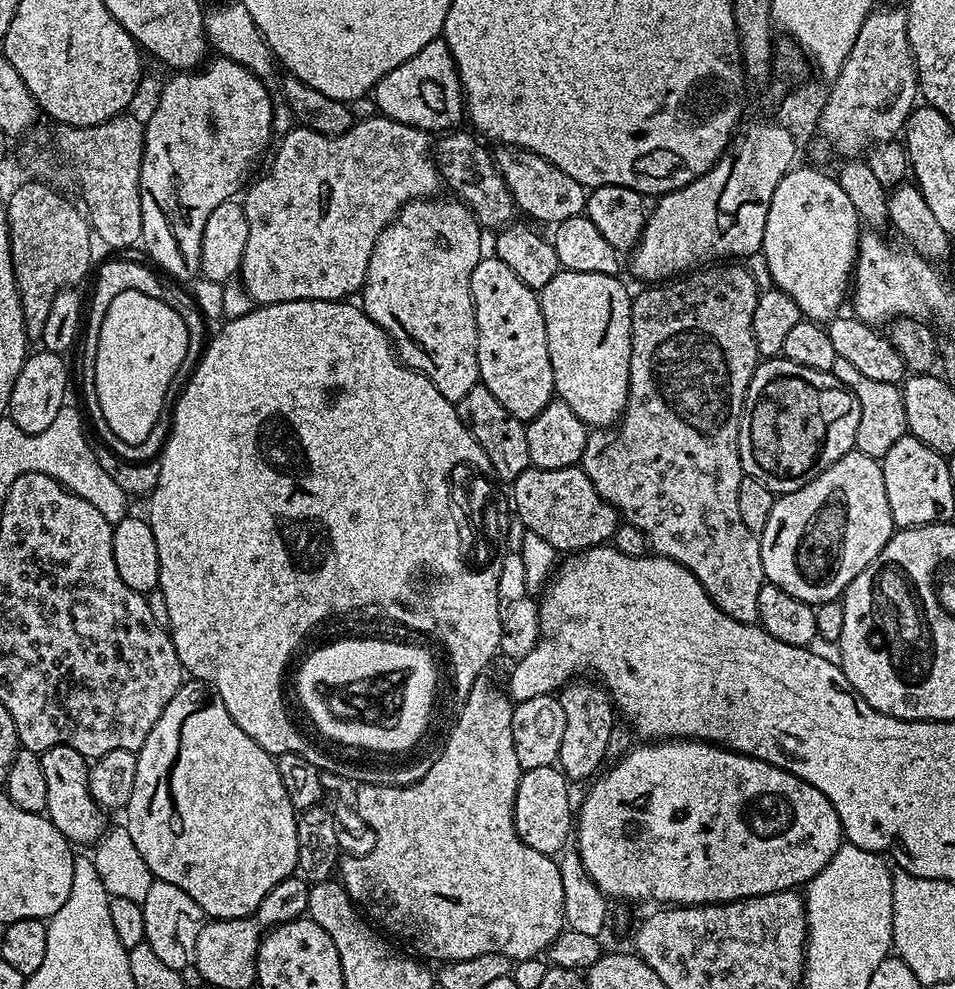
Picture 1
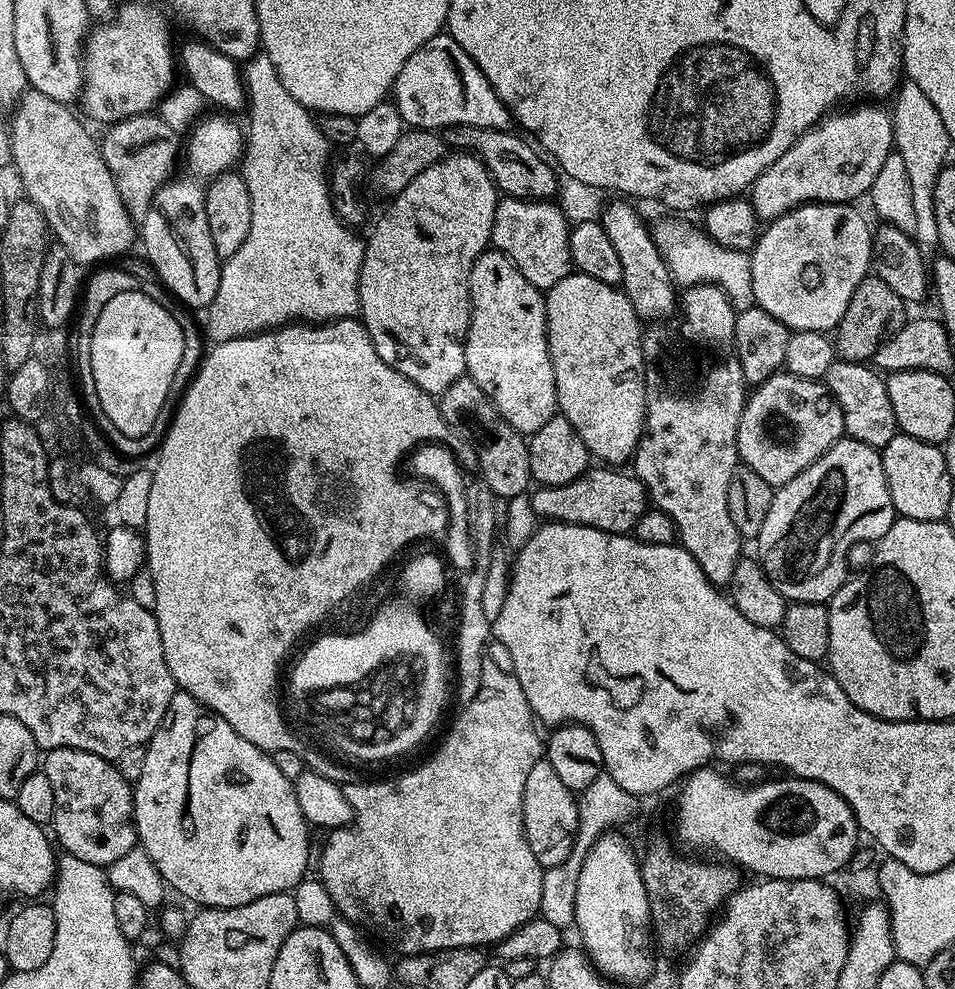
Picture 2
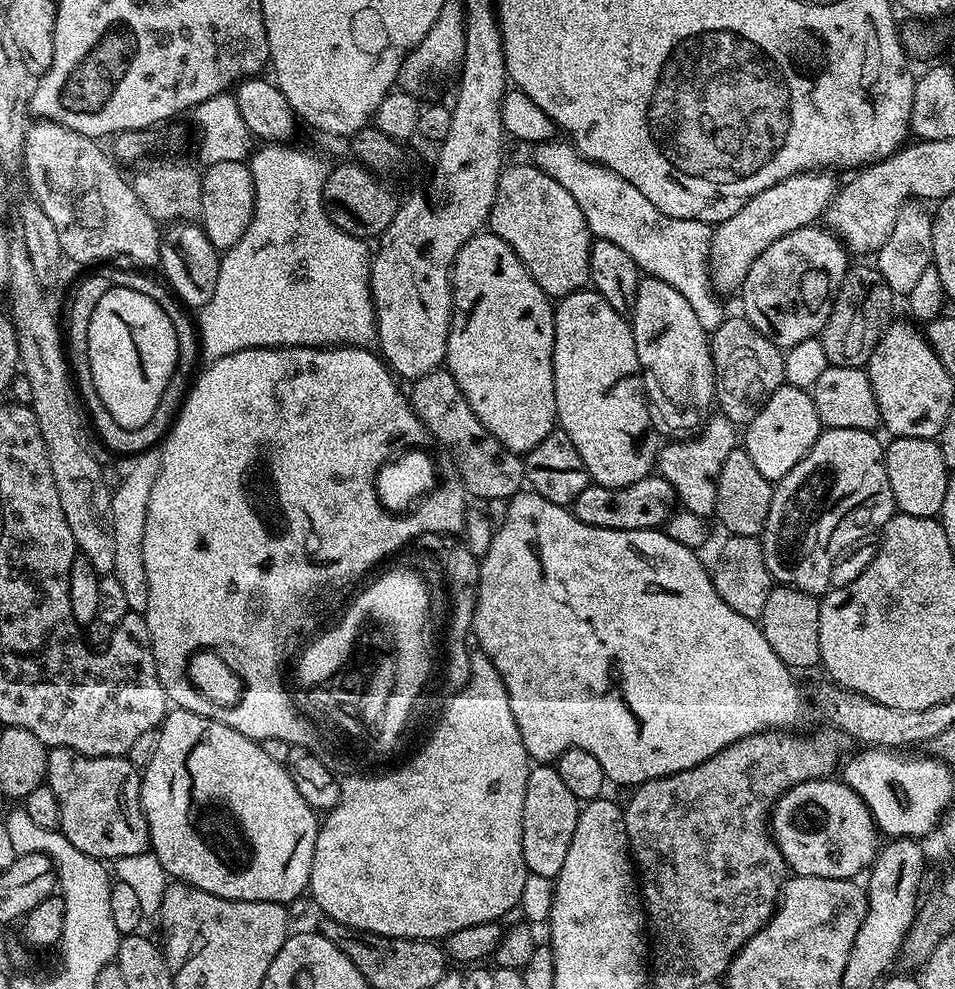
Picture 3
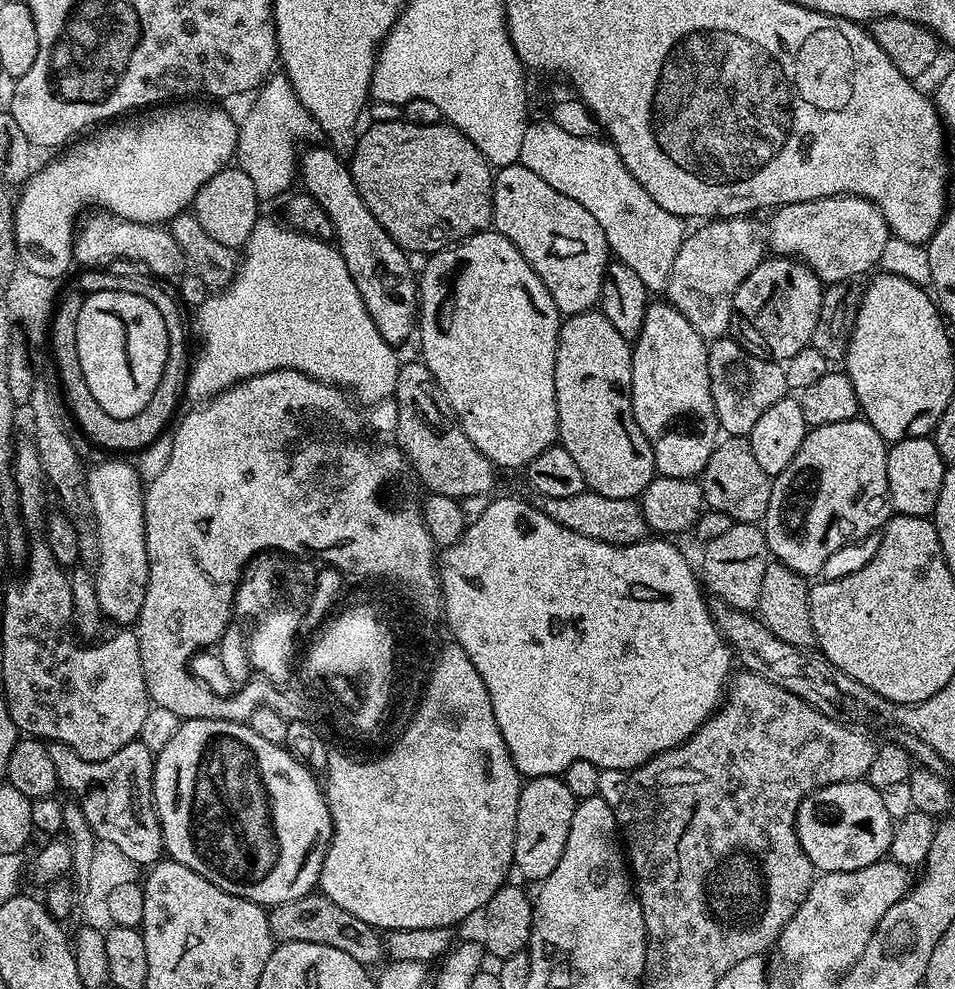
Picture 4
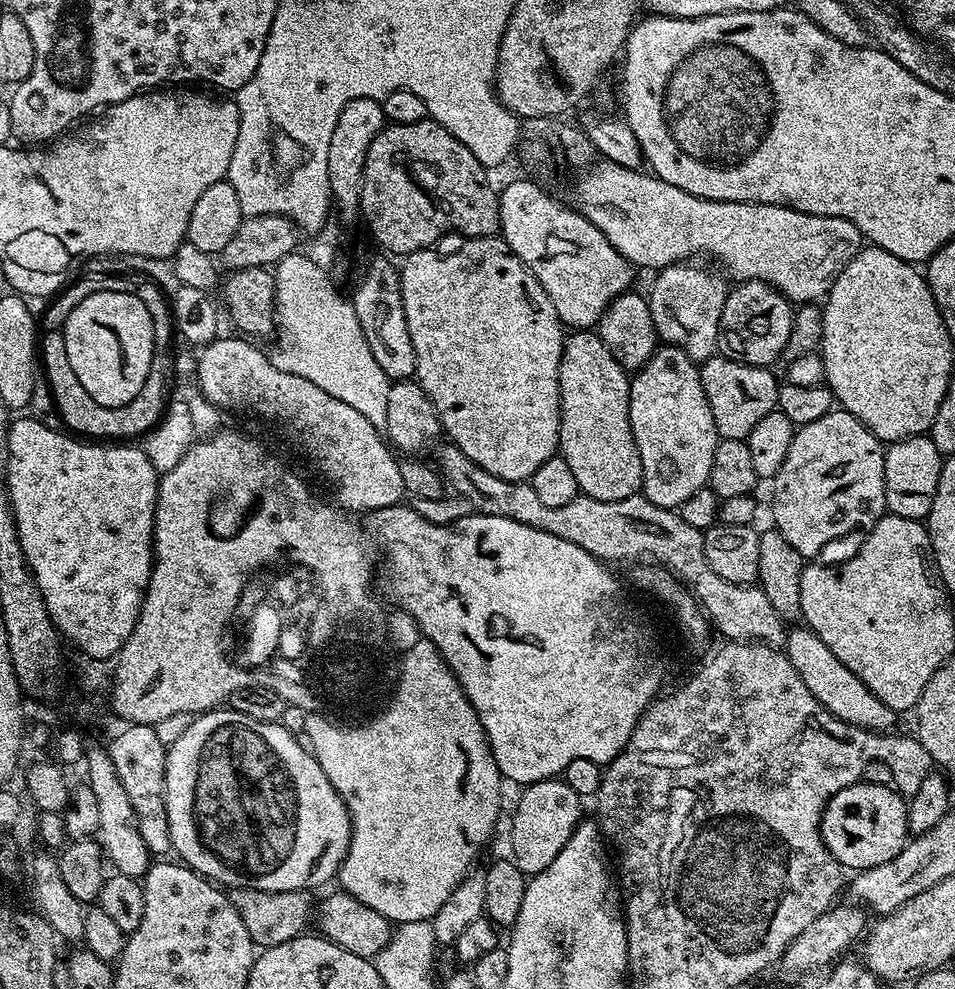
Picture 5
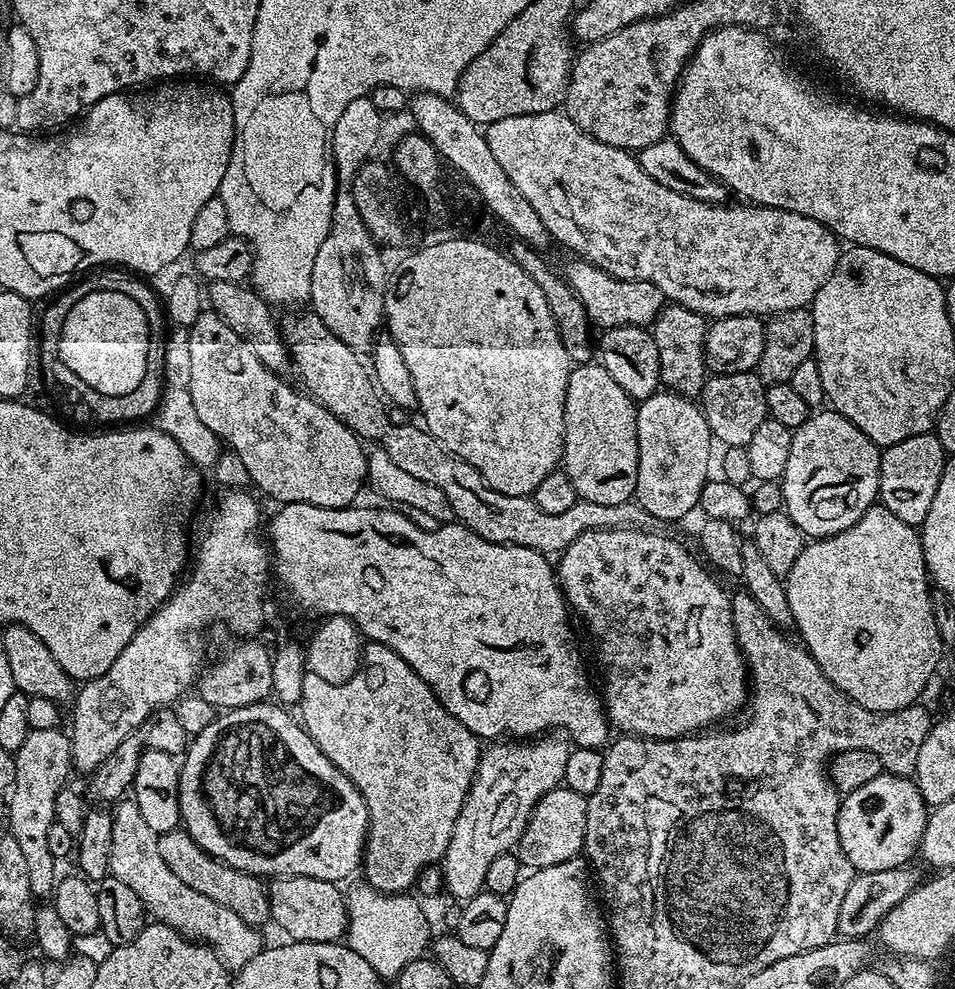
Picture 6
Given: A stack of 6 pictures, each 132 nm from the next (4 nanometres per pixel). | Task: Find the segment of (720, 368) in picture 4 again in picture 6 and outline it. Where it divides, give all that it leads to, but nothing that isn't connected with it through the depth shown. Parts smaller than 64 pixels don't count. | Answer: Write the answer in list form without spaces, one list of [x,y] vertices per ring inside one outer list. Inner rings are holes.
[[[755,371],[738,374],[709,375],[700,391],[698,403],[713,437],[721,440],[721,445],[729,448],[747,448],[750,438],[758,431],[758,426],[769,419],[766,406],[768,389]]]

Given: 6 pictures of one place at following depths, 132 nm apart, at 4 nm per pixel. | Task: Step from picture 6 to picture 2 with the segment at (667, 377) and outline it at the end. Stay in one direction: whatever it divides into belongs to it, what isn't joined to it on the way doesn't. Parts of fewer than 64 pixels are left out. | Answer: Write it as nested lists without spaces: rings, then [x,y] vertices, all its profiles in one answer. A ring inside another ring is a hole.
[[[864,102],[861,108],[852,108],[841,116],[829,114],[820,123],[815,124],[808,132],[804,132],[770,166],[763,172],[750,189],[752,208],[761,221],[771,222],[804,204],[847,204],[856,202],[860,195],[871,193],[874,178],[878,178],[878,170],[882,170],[882,162],[894,151],[892,137],[892,114],[887,107],[879,108],[879,103]]]

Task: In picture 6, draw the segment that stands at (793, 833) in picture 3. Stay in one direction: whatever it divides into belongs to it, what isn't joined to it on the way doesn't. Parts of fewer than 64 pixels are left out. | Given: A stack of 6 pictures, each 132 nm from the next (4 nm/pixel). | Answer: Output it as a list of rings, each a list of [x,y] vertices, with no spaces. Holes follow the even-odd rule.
[[[882,774],[874,782],[847,793],[840,801],[836,825],[842,850],[853,869],[861,873],[905,867],[911,861],[908,859],[917,855],[929,811],[929,805],[907,776]]]

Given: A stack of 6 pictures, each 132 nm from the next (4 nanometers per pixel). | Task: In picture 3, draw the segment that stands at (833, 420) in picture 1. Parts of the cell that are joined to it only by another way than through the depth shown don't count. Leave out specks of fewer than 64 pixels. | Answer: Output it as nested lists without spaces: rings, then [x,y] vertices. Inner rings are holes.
[[[783,383],[778,390],[774,390],[774,394],[770,394],[762,410],[758,410],[756,417],[743,429],[742,447],[746,454],[750,454],[762,478],[778,482],[783,476],[790,474],[790,470],[794,470],[798,462],[802,462],[821,431],[822,425],[818,410],[814,410],[811,391]]]

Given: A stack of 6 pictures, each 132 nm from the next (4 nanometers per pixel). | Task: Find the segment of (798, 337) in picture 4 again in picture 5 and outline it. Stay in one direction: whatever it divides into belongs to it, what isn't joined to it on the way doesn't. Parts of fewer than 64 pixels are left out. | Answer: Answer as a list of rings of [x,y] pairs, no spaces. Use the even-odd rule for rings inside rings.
[[[760,280],[737,283],[722,306],[718,352],[750,366],[767,368],[781,359],[793,325],[794,308],[781,292]]]

